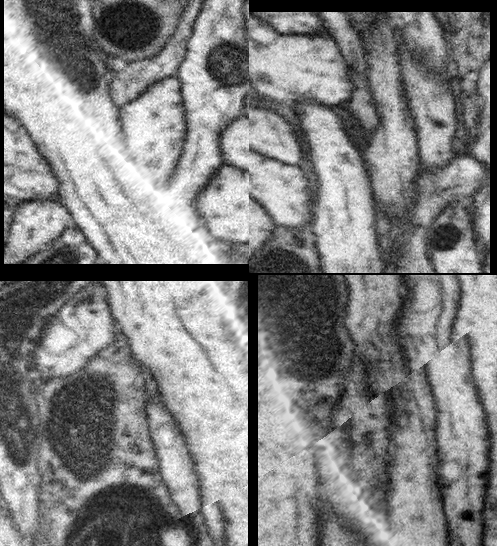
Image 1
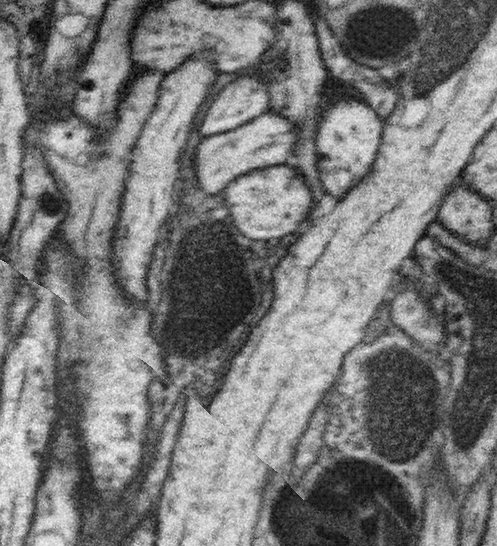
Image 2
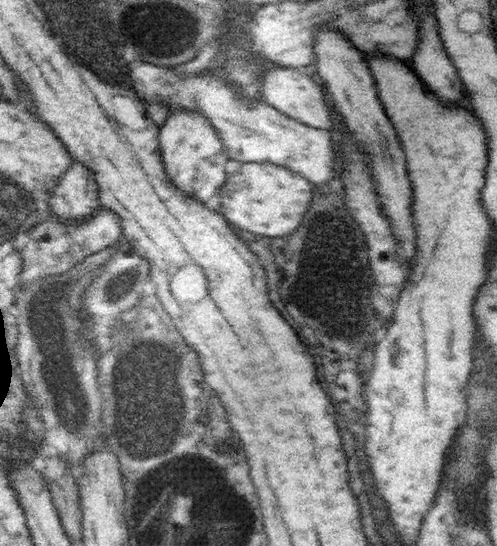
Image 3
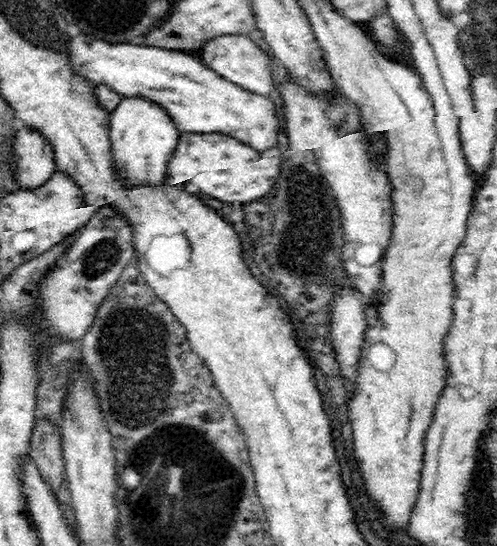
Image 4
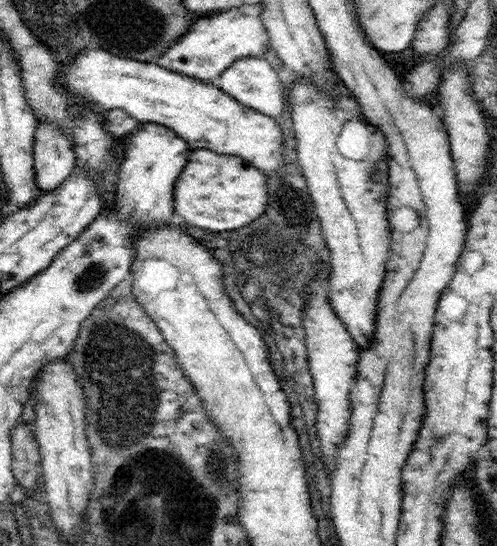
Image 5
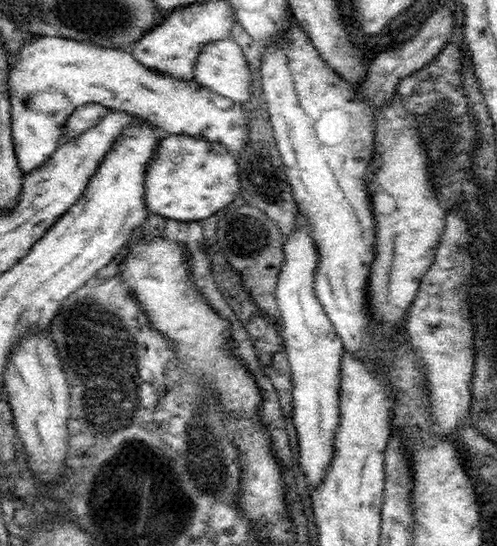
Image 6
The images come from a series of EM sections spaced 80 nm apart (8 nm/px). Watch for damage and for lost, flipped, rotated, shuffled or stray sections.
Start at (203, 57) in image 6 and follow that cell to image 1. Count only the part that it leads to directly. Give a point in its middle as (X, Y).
(265, 131)

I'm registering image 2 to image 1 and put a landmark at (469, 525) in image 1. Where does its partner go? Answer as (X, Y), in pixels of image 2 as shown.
(12, 494)

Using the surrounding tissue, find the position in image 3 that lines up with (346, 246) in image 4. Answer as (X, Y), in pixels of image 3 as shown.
(367, 283)

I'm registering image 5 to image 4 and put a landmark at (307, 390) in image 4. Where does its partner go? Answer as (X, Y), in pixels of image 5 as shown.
(287, 421)

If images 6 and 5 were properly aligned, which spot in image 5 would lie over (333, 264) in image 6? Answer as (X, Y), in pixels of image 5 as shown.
(355, 277)

